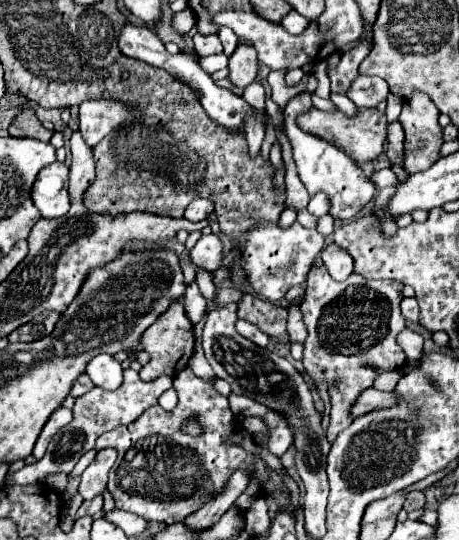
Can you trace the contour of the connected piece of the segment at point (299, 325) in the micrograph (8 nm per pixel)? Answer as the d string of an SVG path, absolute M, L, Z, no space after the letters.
M293 301L289 307L289 319L287 319L287 333L291 335L291 341L299 341L303 343L307 339L307 329L303 323L303 315L299 309L299 301Z

